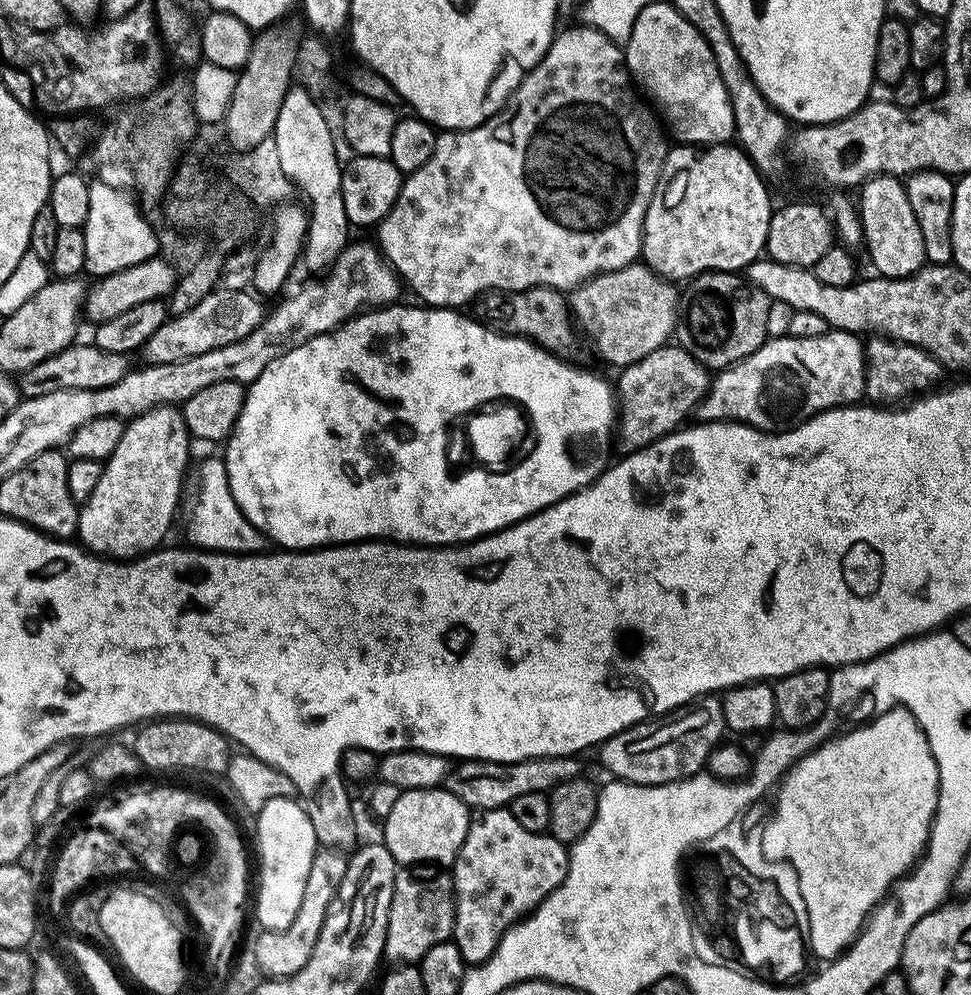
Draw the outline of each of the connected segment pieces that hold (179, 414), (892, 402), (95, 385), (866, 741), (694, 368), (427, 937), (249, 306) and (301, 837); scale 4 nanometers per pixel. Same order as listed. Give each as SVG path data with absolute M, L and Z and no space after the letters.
M171 404L152 408L146 414L127 421L122 442L118 442L114 454L104 464L98 487L80 508L80 521L76 527L79 543L87 551L113 560L134 560L137 556L157 551L165 543L164 535L171 530L172 519L176 516L176 503L180 500L180 487L188 468L188 443L190 437L184 413Z
M879 334L865 343L864 359L868 362L864 395L876 406L896 406L917 394L927 393L941 383L940 375L946 372L944 365L939 364L926 350L889 340Z
M74 342L54 358L46 358L46 362L38 362L38 366L19 373L18 387L21 395L28 399L56 390L98 390L102 386L114 386L114 382L122 382L122 378L130 371L129 353L102 350L92 342L80 343Z
M891 708L880 716L872 716L869 724L861 728L852 728L841 731L822 746L818 746L806 758L795 761L792 769L784 776L780 784L780 793L776 796L776 809L772 817L767 817L762 834L762 846L767 849L771 857L781 857L788 860L794 870L798 870L798 886L801 887L802 900L806 906L806 914L809 916L810 942L814 954L824 962L831 962L841 955L849 947L848 944L856 935L861 935L866 921L876 909L877 904L888 895L890 889L919 861L927 843L928 834L932 831L932 820L936 816L936 803L940 797L940 775L934 754L928 745L928 739L920 724L914 718L914 714L908 708Z
M669 342L664 347L646 354L646 358L638 358L638 362L623 365L619 372L620 377L614 380L614 395L618 401L618 423L614 429L614 436L615 439L620 439L621 453L624 454L637 452L639 448L650 446L654 441L677 431L687 421L684 419L695 413L712 384L709 369L676 342Z
M404 866L394 878L394 894L390 898L390 914L386 922L386 942L384 943L384 960L393 965L416 964L430 950L430 946L438 946L443 940L452 940L452 927L456 917L456 894L452 890L451 875L428 876L423 880L419 871Z
M217 287L216 291L206 294L194 310L181 316L172 316L147 340L142 355L148 364L182 362L194 358L194 354L206 354L206 350L218 350L218 346L230 346L238 338L246 338L250 330L261 324L266 315L265 301L255 291L243 292L240 288Z
M279 796L255 817L256 848L260 851L260 893L256 896L256 920L261 929L281 932L294 922L298 906L302 902L302 890L306 890L306 878L310 874L310 862L318 851L312 820L304 813L303 803Z

